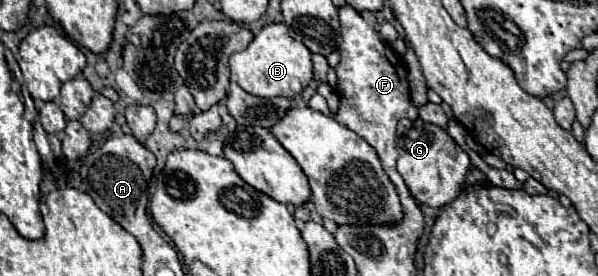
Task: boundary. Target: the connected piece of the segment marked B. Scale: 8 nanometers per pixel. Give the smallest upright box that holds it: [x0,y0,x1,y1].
[230,24,312,98]

